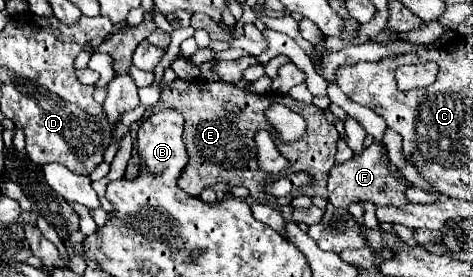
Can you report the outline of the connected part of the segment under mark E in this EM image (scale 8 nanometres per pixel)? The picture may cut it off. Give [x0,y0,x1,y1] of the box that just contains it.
[151,77,291,205]

